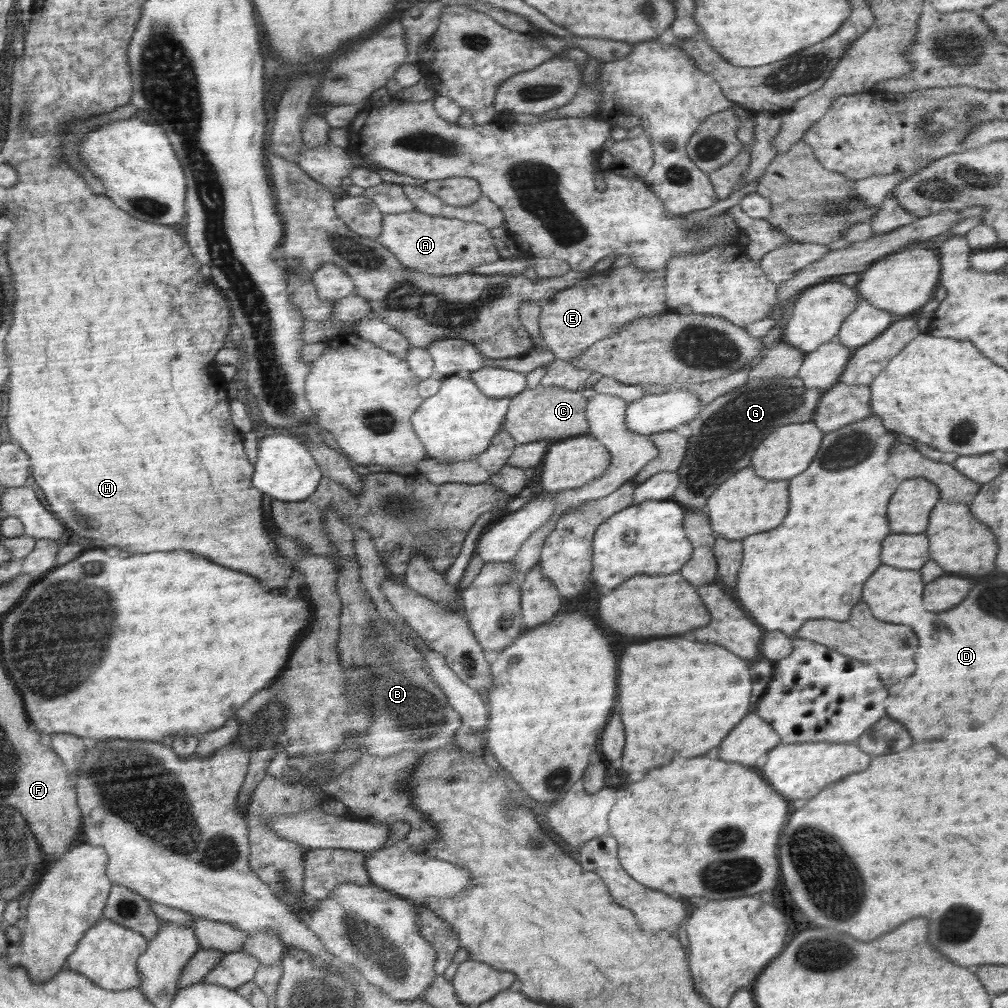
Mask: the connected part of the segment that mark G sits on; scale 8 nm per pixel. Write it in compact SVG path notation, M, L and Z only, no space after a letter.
M797 375L792 378L754 378L704 406L702 413L696 416L696 420L688 423L691 428L696 426L700 430L696 434L692 434L692 438L690 438L692 440L692 452L687 452L687 455L684 456L684 468L679 468L677 471L680 482L677 484L672 500L687 508L702 511L708 516L707 500L714 490L736 472L750 466L752 456L755 454L754 448L762 443L776 428L788 424L813 421L820 397L824 394L825 390L820 388L806 388L802 379L798 378Z

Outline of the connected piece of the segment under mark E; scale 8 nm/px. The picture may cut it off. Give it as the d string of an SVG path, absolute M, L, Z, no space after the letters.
M633 264L595 272L586 280L568 286L542 306L539 319L541 335L556 359L570 363L588 347L619 331L626 323L670 310L666 290L666 273L641 270Z

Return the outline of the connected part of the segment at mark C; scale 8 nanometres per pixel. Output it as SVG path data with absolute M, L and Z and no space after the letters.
M540 384L536 388L527 388L518 396L511 398L511 409L504 420L503 429L511 434L517 445L544 440L544 438L566 439L568 436L584 435L588 431L586 406L587 399L581 391Z

